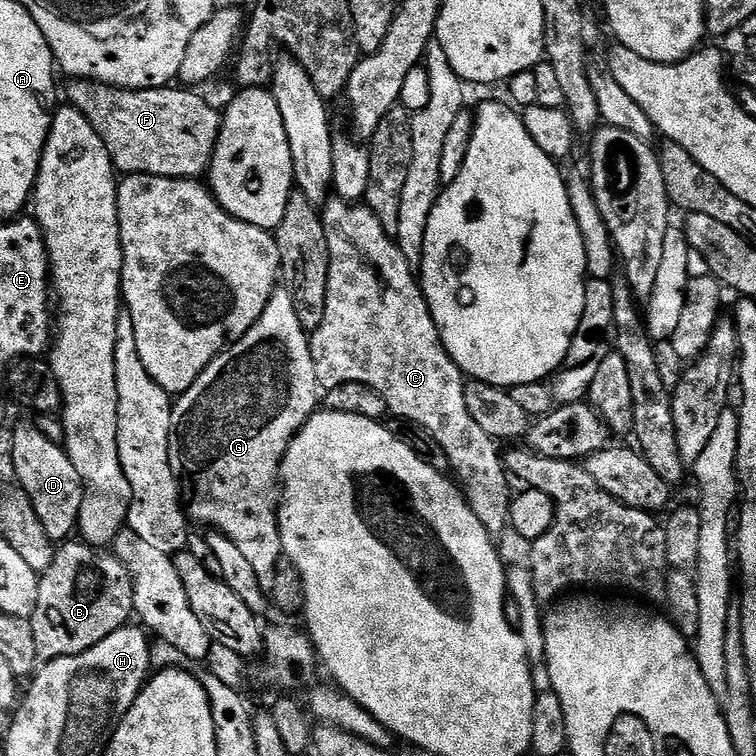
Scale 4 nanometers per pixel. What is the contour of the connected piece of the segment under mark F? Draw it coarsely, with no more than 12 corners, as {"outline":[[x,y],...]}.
{"outline":[[72,80],[120,174],[200,178],[219,111],[187,87]]}

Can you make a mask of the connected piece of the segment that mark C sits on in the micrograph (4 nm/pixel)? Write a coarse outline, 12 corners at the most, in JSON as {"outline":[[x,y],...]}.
{"outline":[[366,206],[322,209],[317,385],[428,431],[489,536],[510,473],[417,273]]}

